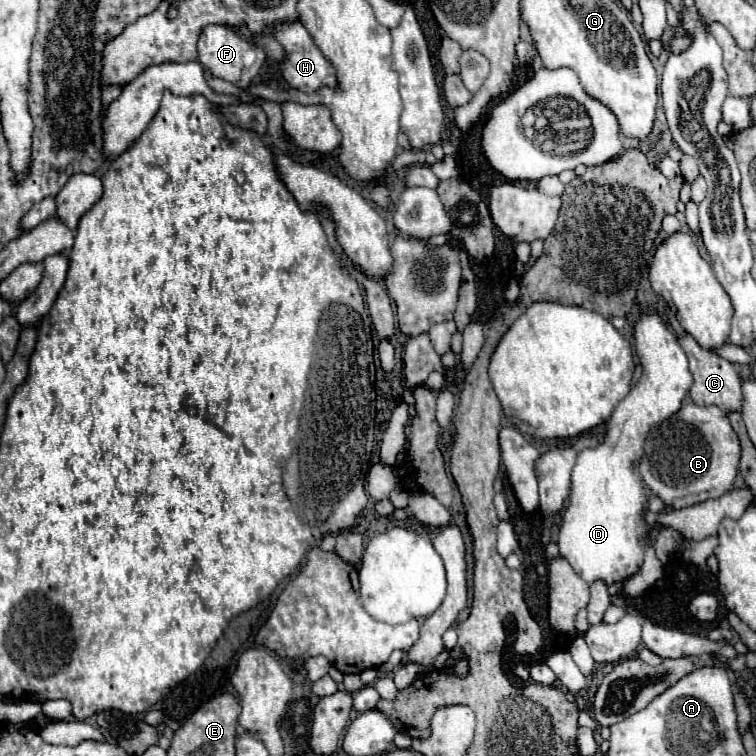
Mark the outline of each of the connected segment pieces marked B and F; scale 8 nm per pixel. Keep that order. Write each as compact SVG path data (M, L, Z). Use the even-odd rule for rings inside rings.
M687 403L663 423L651 427L639 461L639 473L651 493L665 505L683 509L731 491L739 459L739 437L733 431L727 413L723 413L717 405L699 407L695 403Z
M245 23L237 25L237 27L227 27L227 25L207 25L201 29L199 35L199 61L205 69L209 69L213 73L213 77L221 77L225 81L231 81L235 85L239 85L241 89L245 89L259 73L261 65L265 63L265 51L255 43L255 35L247 29Z

